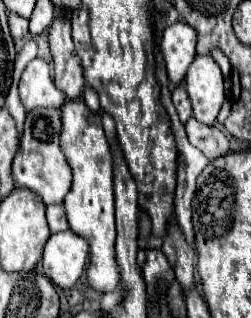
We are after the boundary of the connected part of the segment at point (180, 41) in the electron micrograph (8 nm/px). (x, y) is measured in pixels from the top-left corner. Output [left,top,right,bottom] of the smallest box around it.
[161,22,197,84]

